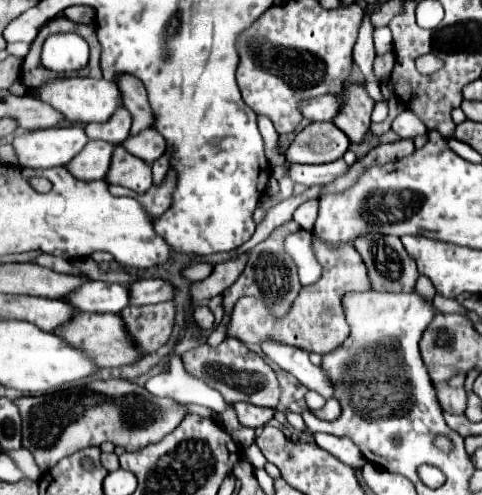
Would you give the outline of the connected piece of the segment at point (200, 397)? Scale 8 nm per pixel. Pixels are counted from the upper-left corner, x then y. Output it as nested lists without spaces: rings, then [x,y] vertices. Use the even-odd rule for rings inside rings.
[[[177,355],[171,357],[171,371],[151,377],[151,383],[147,382],[145,388],[155,396],[171,397],[180,403],[199,403],[217,413],[229,409],[225,399],[215,389],[185,373],[181,358]]]

